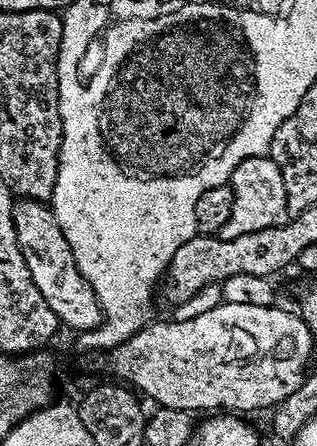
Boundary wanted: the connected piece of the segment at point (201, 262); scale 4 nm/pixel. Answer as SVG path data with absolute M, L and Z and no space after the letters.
M195 235L173 253L166 266L166 274L160 281L160 295L170 307L190 300L200 288L210 283L221 283L230 276L247 273L247 252L251 247L251 236L224 239L221 236Z

